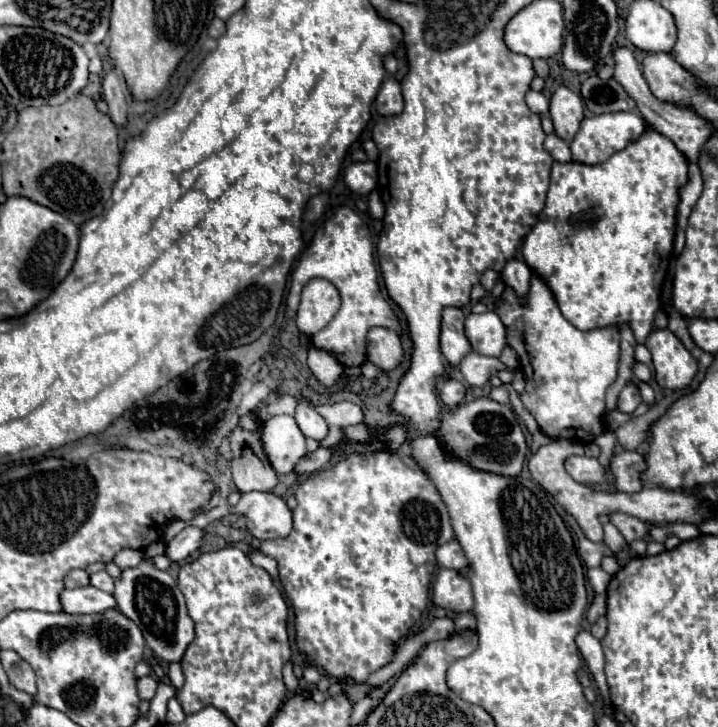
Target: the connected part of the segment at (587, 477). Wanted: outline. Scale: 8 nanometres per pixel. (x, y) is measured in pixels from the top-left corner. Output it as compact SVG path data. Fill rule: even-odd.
M572 455L564 461L564 467L568 475L578 483L602 483L604 481L604 469L598 463L598 459L590 459L586 455Z

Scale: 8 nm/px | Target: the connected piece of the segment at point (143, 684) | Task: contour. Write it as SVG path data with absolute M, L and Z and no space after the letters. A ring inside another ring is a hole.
M140 677L138 679L138 697L144 699L144 701L150 701L156 693L156 687L158 687L158 681L154 677Z

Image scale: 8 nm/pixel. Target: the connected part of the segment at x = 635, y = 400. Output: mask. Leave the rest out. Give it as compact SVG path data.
M626 383L626 387L622 389L622 393L620 393L620 397L618 397L616 409L618 409L620 413L634 413L640 403L642 403L642 399L640 399L640 393L638 393L636 385L634 385L634 383Z

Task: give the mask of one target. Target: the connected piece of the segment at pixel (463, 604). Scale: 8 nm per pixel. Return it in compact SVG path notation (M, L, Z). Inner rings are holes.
M440 569L432 585L434 605L450 611L470 611L472 609L472 587L470 581L454 569Z

